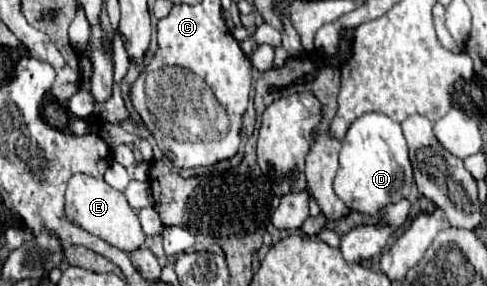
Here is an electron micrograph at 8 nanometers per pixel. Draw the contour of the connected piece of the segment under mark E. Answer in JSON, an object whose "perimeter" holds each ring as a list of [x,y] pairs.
{"perimeter":[[[73,174],[73,178],[67,184],[65,210],[71,222],[77,222],[91,234],[103,238],[111,246],[121,248],[125,252],[133,252],[145,242],[145,234],[139,224],[139,218],[135,210],[129,206],[125,194],[111,188],[103,178],[95,178],[89,174]]]}

